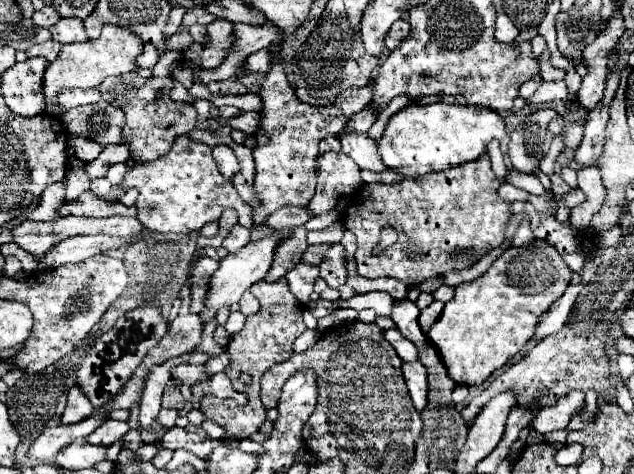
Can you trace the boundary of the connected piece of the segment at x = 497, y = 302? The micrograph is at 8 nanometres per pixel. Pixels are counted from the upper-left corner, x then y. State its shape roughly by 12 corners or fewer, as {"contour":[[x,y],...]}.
{"contour":[[545,240],[455,288],[427,336],[455,384],[503,368],[571,270]]}

